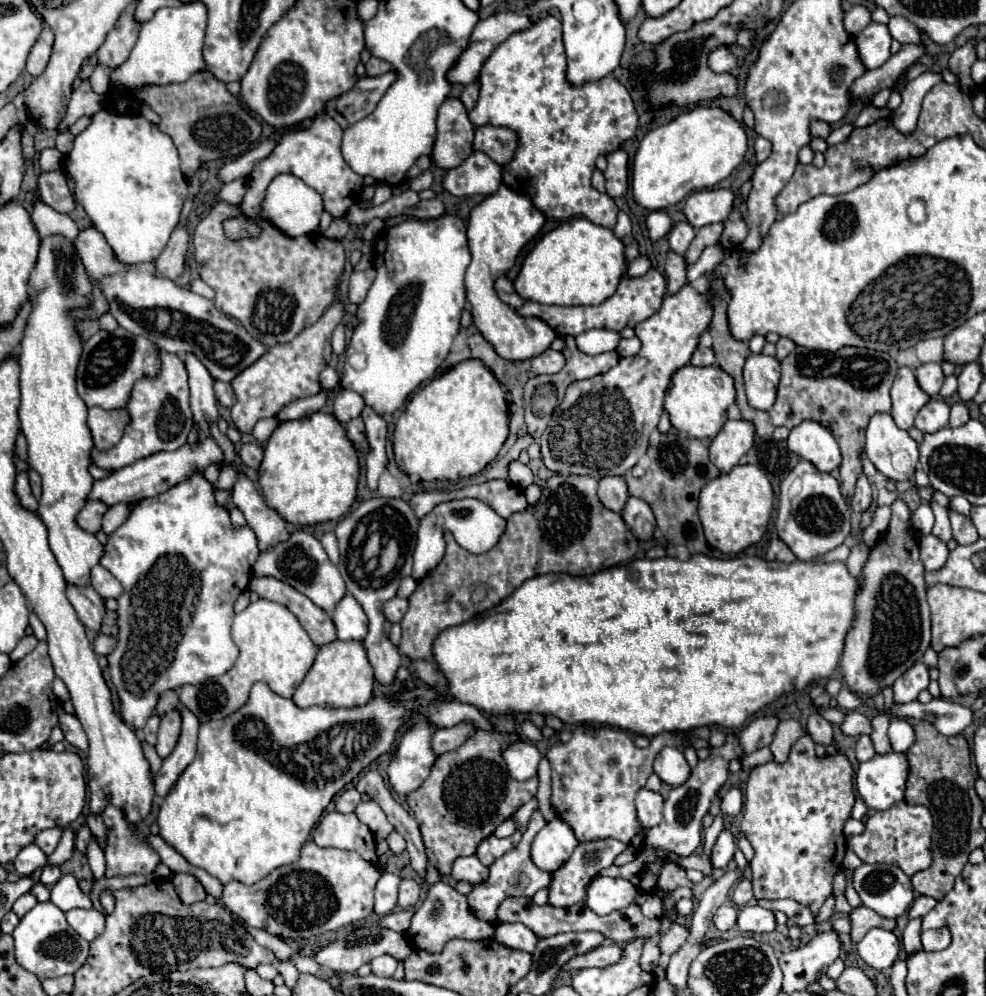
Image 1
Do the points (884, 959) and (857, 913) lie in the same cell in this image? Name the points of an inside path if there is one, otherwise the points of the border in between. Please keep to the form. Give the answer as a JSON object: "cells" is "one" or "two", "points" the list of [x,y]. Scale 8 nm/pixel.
{"cells":"two","points":[[858,943],[870,930],[872,930],[872,928],[884,928],[884,930],[894,931]]}

